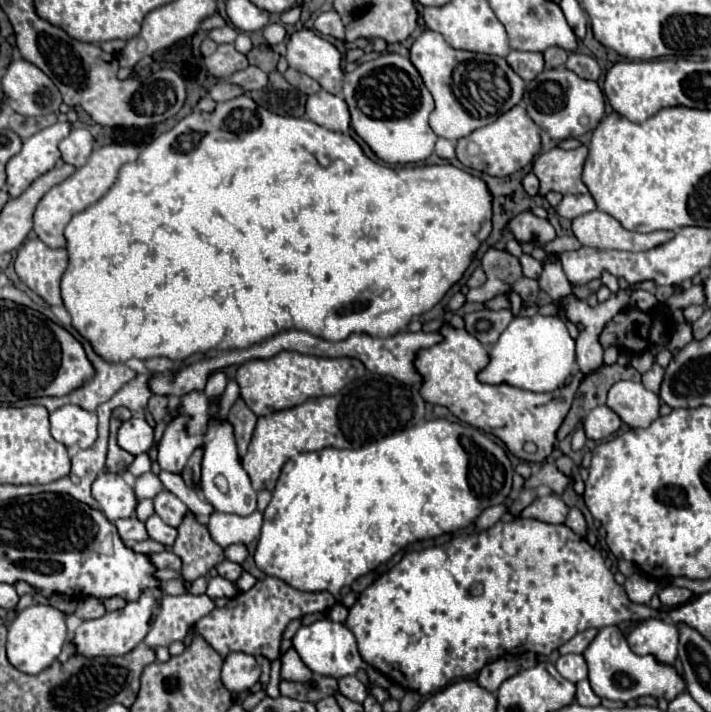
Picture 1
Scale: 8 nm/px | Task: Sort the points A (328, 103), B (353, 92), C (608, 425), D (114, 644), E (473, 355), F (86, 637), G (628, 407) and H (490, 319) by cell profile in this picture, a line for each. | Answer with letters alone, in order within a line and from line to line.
A
B
C
D F
E
G
H

